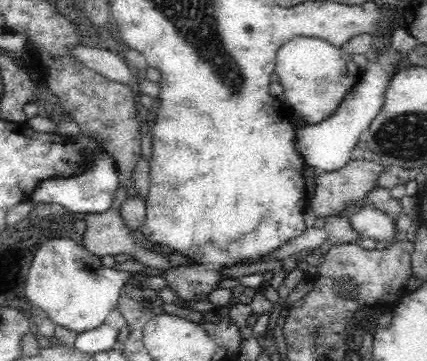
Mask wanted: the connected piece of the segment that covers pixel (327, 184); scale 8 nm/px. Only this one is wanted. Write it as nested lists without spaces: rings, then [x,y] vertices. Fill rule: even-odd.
[[[366,160],[348,161],[348,166],[340,168],[340,170],[332,172],[321,172],[316,179],[316,190],[314,197],[308,202],[312,208],[315,218],[328,218],[329,216],[340,216],[346,208],[352,208],[354,202],[358,202],[360,198],[368,195],[372,188],[377,186],[376,180],[383,172],[384,166],[374,164],[374,162],[366,162]]]

